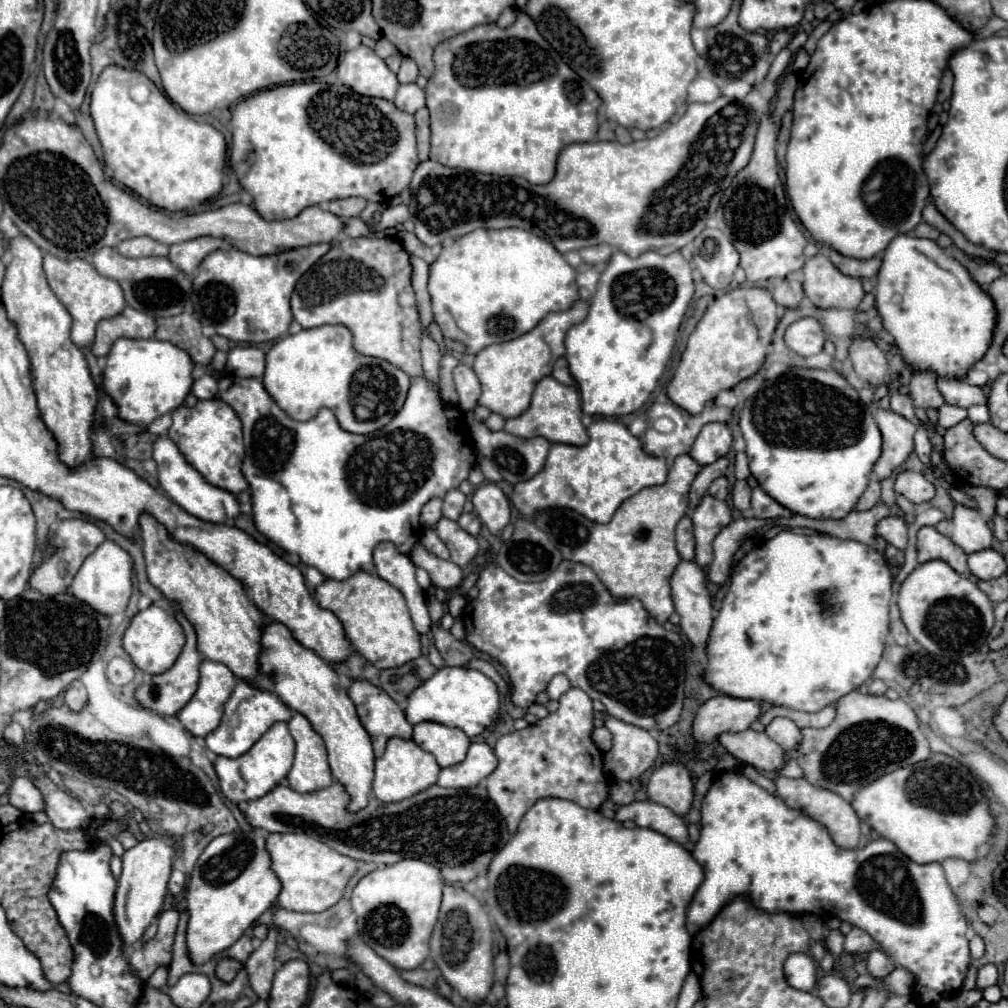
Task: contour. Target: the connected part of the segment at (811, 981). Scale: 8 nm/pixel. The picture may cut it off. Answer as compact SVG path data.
M792 953L784 963L786 981L800 991L812 991L816 985L816 961L808 953Z

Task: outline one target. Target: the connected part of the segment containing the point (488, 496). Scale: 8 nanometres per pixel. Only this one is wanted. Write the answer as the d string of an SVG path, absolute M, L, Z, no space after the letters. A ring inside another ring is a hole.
M486 483L474 491L474 511L492 535L500 535L510 523L510 503L502 489L494 483Z

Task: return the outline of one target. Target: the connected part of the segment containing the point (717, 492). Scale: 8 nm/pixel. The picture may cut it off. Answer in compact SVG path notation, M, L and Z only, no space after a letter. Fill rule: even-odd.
M718 477L718 479L710 485L708 493L710 493L712 497L716 497L716 499L726 499L726 495L728 495L728 481L726 481L726 477Z

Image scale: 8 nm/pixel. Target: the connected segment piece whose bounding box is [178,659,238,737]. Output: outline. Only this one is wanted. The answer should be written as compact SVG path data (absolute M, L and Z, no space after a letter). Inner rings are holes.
M204 659L200 665L200 685L190 703L178 713L180 723L194 735L206 737L220 725L224 703L232 695L238 679L222 663Z

